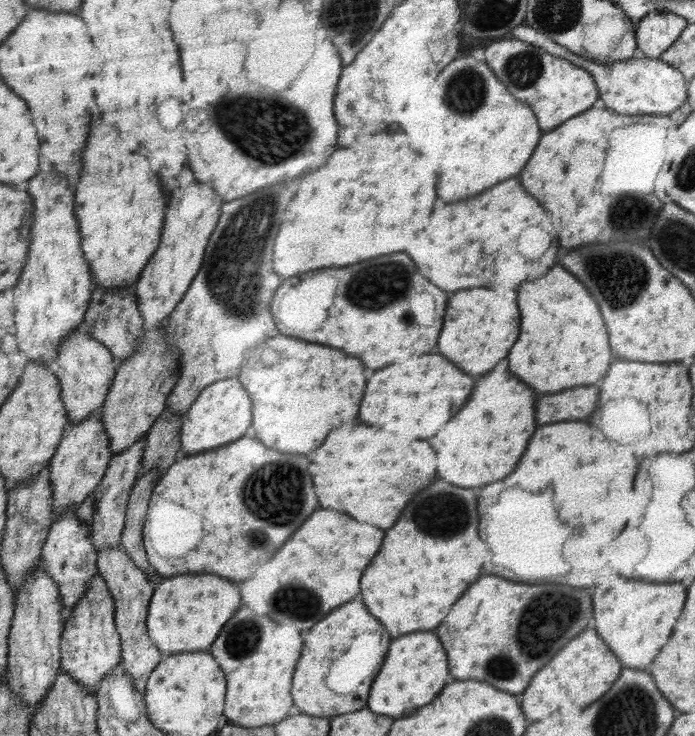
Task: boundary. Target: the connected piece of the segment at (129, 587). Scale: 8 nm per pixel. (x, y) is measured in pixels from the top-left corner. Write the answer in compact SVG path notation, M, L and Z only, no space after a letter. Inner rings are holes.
M121 542L119 545L107 545L98 552L98 569L98 574L105 577L116 603L115 618L122 636L122 666L126 668L126 672L129 672L135 687L146 696L148 680L157 668L157 664L163 660L161 650L153 644L148 628L147 610L155 586L149 578L149 573L135 565L135 561L131 559Z

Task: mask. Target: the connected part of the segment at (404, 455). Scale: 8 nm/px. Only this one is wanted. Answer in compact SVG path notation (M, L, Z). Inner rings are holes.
M345 424L343 428L335 428L331 436L323 442L317 452L309 454L311 474L315 476L315 488L319 488L319 500L323 508L341 510L363 524L375 524L377 528L389 530L399 520L403 508L409 500L425 486L429 486L437 474L437 454L427 440L415 440L413 436L403 436L403 432L391 432L391 428L373 428L365 424Z

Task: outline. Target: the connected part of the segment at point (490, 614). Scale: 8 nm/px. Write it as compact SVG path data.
M485 576L461 596L451 616L443 620L439 638L447 648L453 676L459 680L473 676L505 692L521 694L533 676L587 626L595 626L593 594L587 588L559 586L557 592L557 584L529 586L511 584L501 576Z

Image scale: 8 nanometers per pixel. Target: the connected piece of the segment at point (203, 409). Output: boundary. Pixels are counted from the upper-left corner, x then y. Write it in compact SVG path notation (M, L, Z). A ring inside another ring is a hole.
M239 377L218 380L205 388L184 414L181 452L207 452L242 439L254 423L250 392Z

